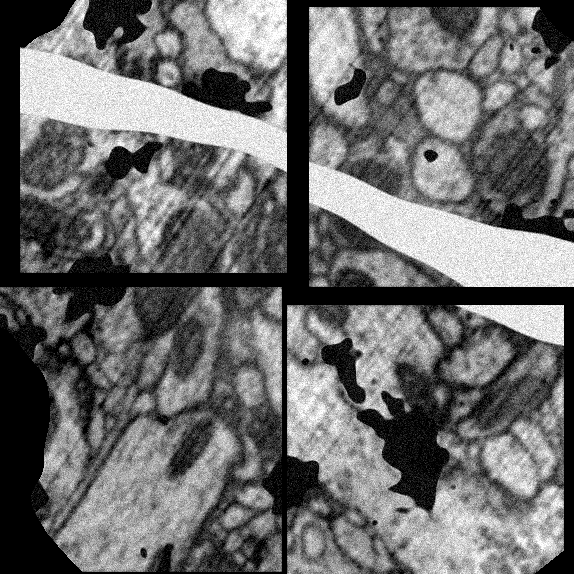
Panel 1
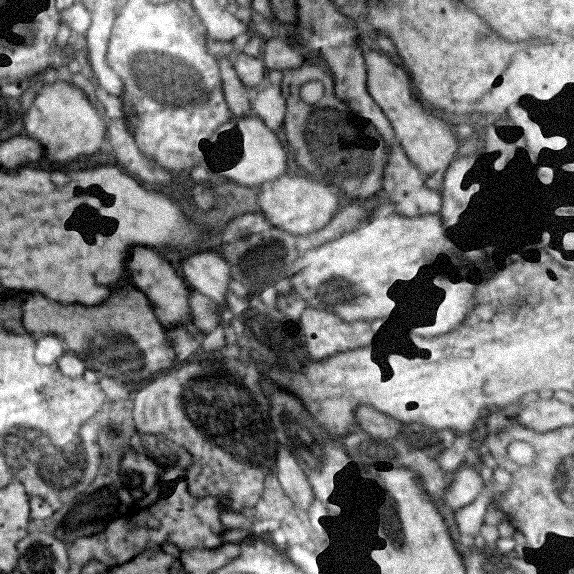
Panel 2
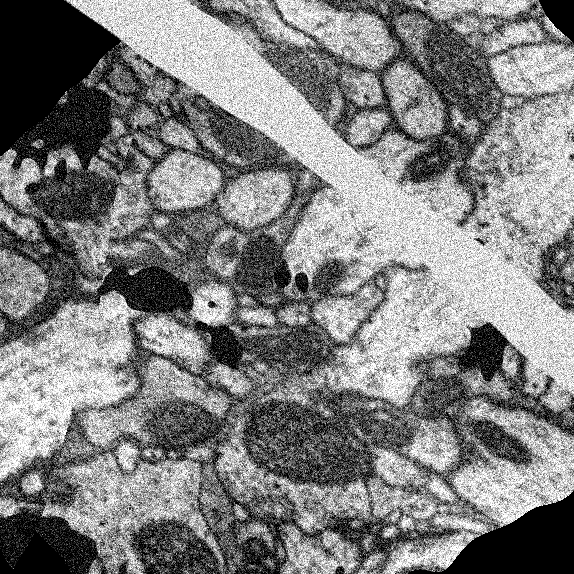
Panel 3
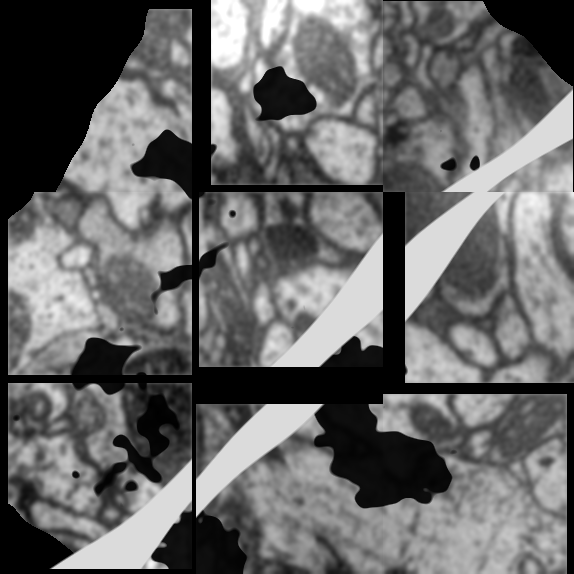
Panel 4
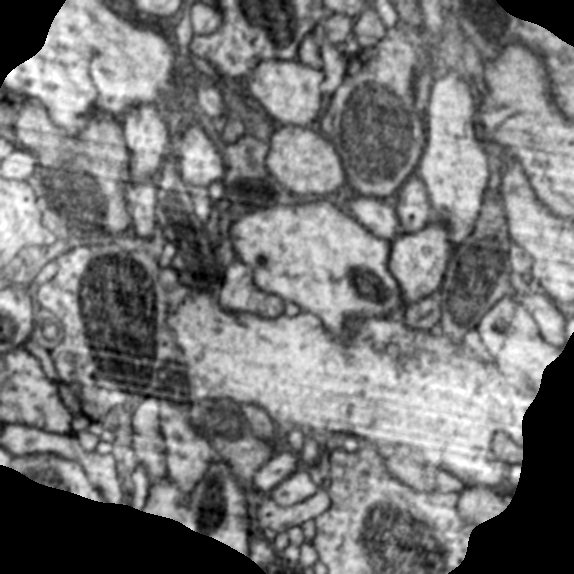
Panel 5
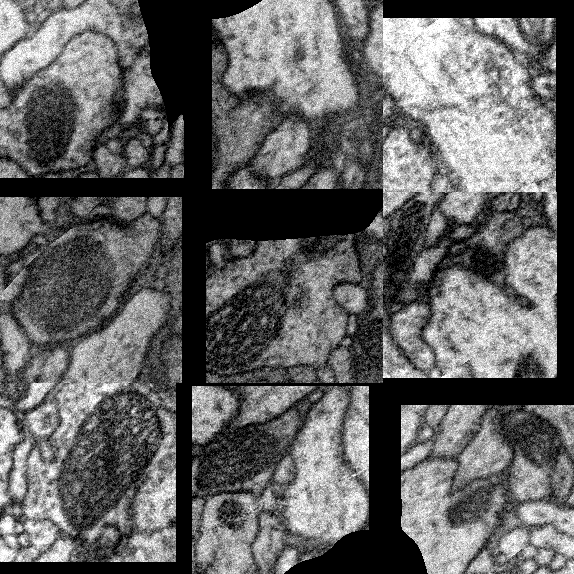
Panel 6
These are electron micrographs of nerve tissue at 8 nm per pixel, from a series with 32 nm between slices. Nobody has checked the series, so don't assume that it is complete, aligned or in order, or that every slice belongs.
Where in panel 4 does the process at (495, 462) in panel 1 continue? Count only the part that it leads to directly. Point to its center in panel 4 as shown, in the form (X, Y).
(559, 483)

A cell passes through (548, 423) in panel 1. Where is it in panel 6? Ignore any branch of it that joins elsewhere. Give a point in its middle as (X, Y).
(284, 474)

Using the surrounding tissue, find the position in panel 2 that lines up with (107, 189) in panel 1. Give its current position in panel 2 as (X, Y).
(119, 434)

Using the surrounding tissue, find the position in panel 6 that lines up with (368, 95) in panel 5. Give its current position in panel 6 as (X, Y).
(88, 253)

